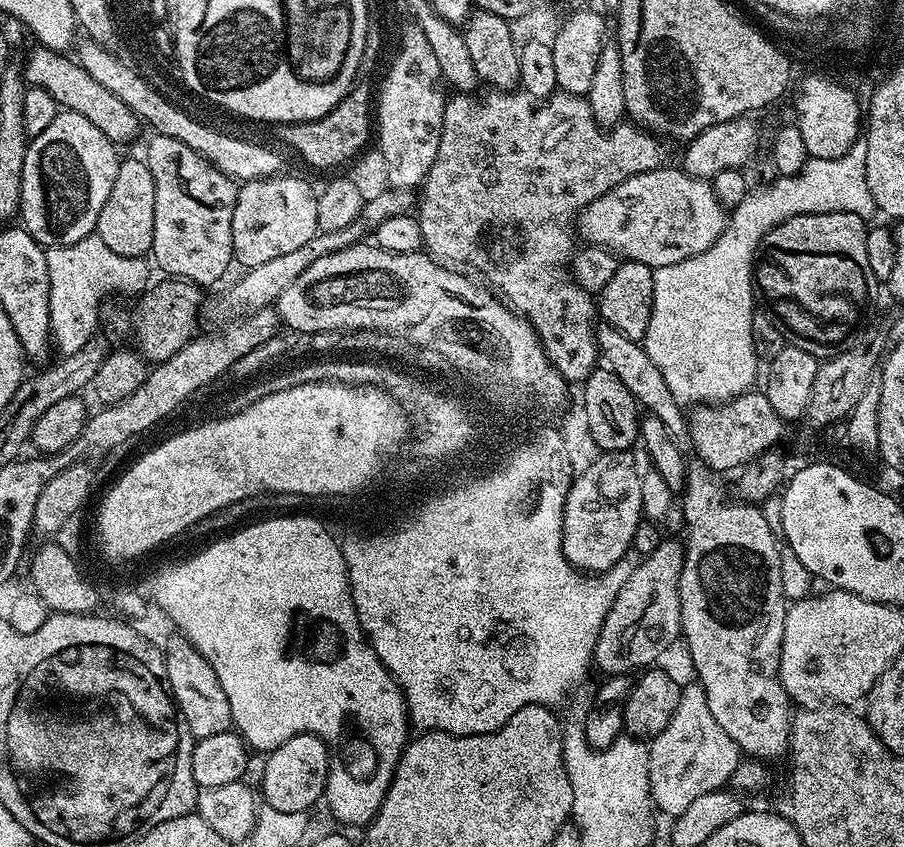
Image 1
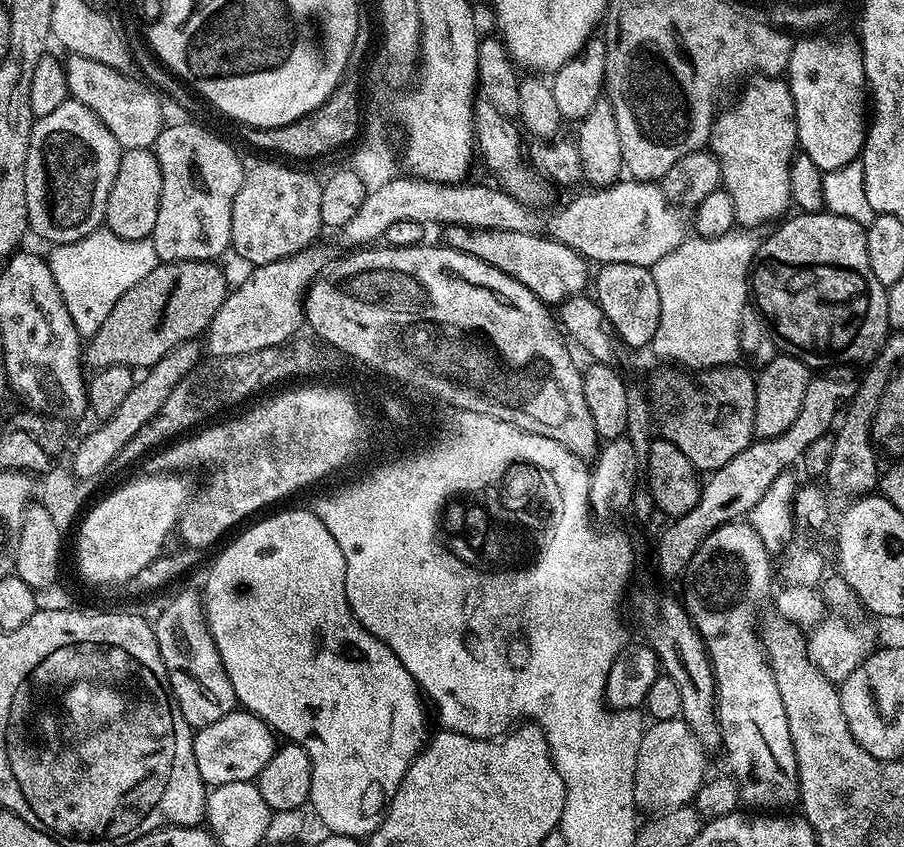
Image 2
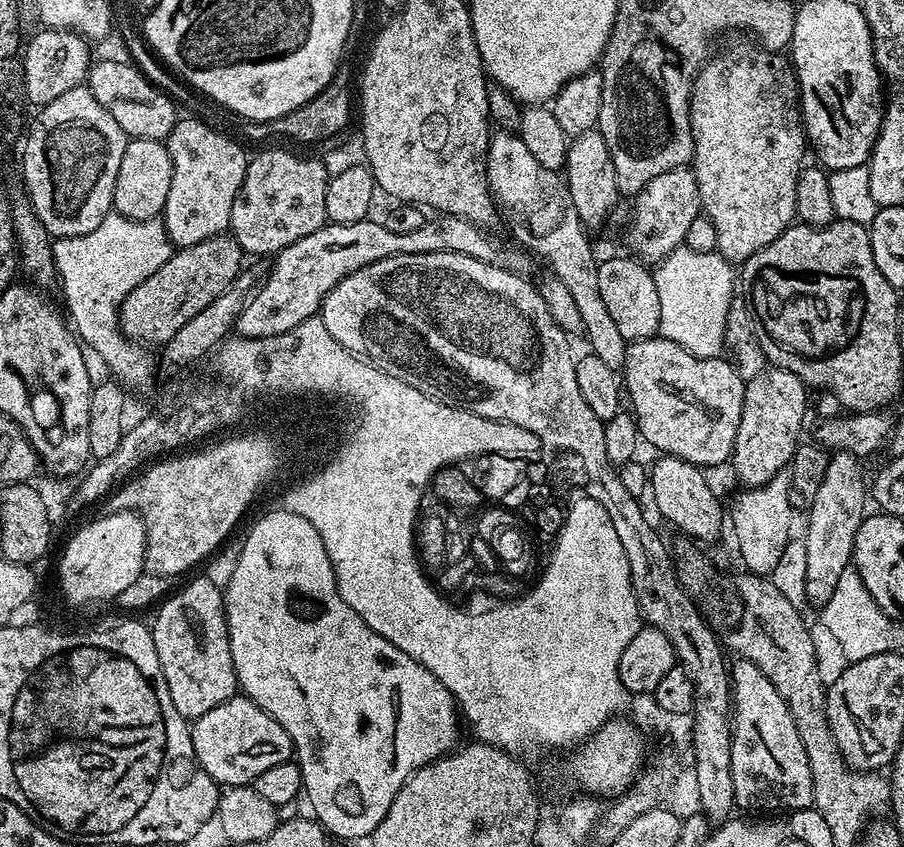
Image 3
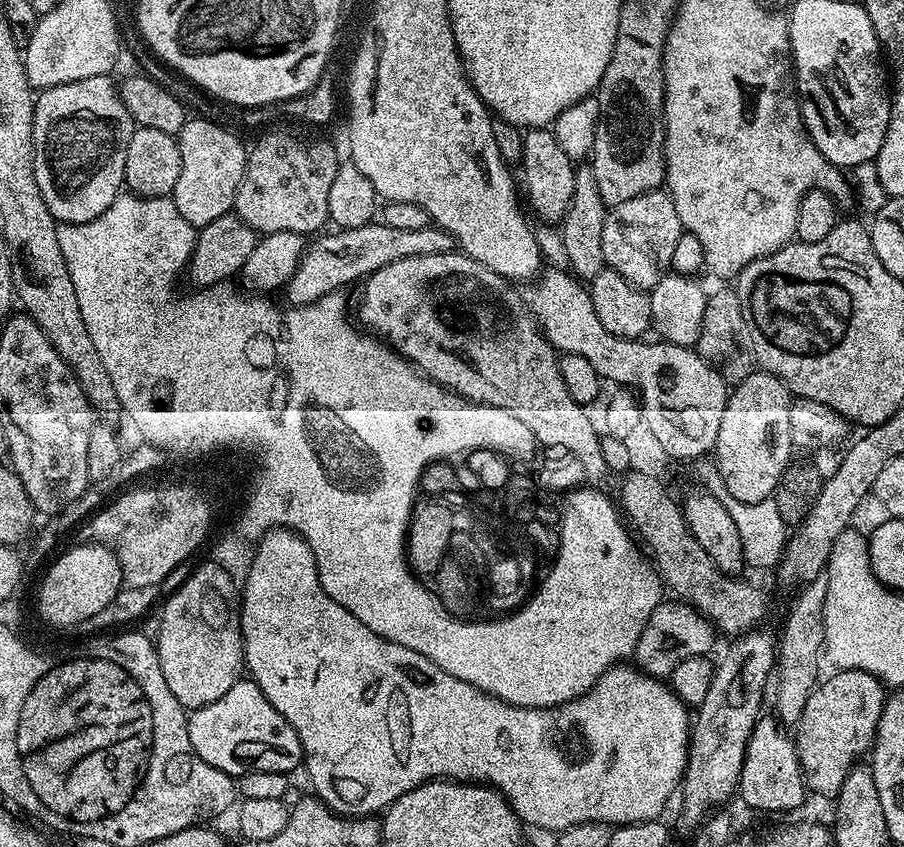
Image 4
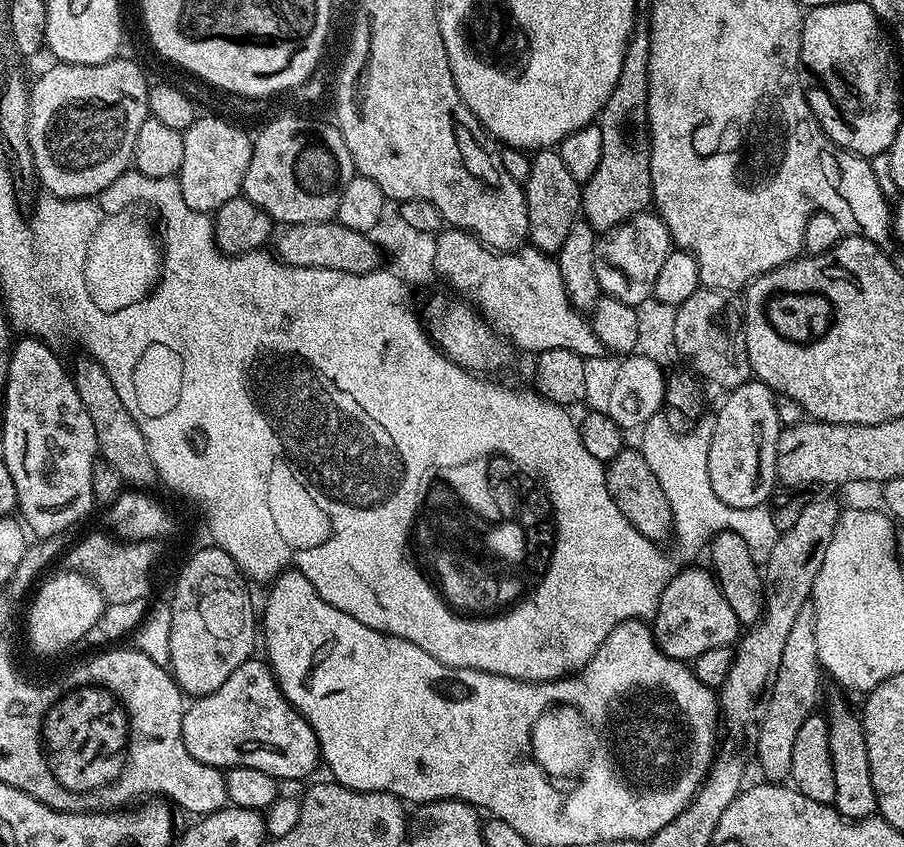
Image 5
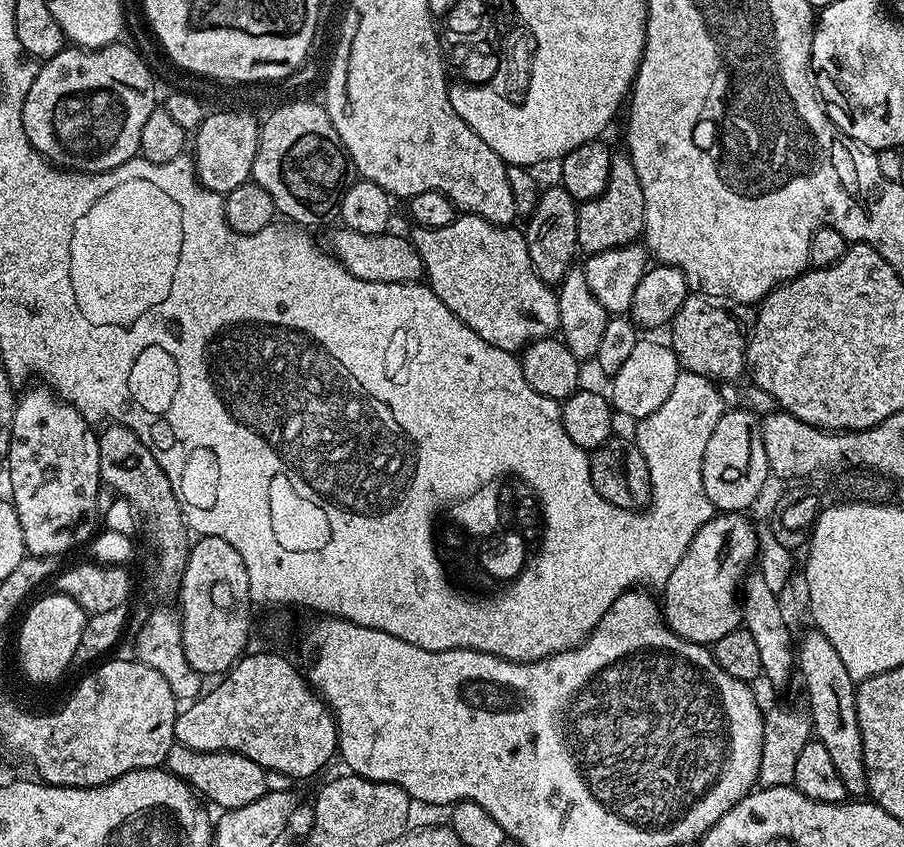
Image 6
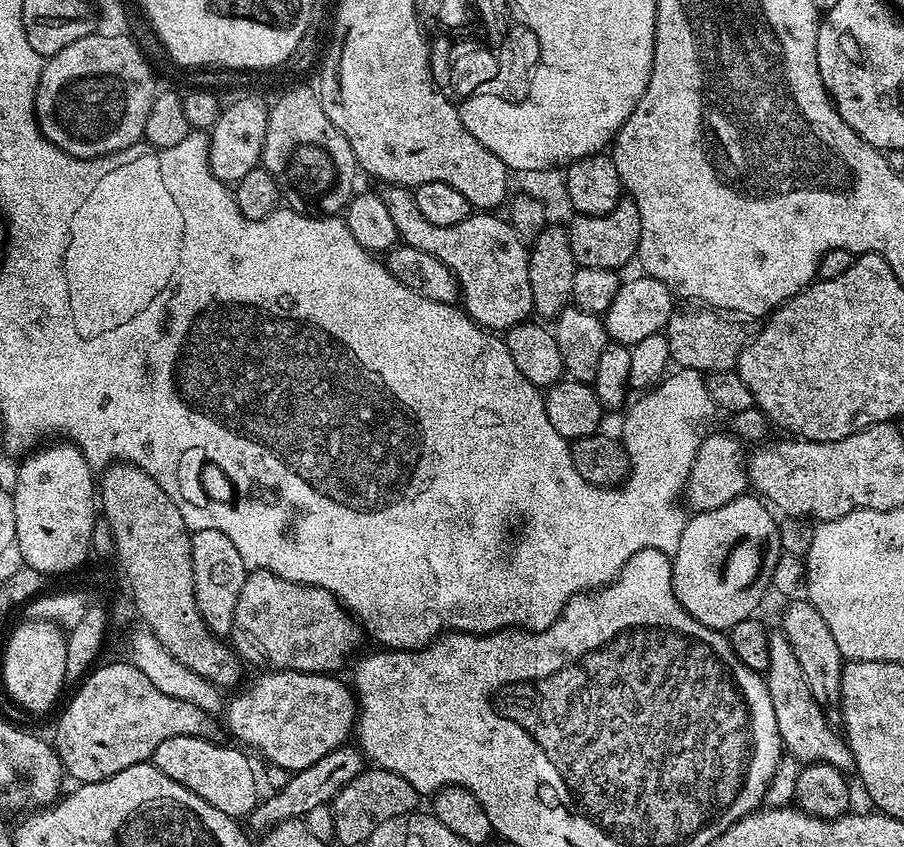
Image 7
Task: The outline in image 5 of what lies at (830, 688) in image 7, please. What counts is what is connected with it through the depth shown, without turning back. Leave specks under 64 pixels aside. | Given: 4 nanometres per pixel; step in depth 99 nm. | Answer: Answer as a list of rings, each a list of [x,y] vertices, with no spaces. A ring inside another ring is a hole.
[[[836,700],[832,709],[826,712],[828,722],[828,741],[830,742],[830,762],[834,770],[834,798],[832,804],[847,820],[864,820],[867,816],[877,815],[876,795],[874,794],[874,782],[870,782],[870,757],[866,754],[866,734],[859,715],[856,716],[843,704]]]

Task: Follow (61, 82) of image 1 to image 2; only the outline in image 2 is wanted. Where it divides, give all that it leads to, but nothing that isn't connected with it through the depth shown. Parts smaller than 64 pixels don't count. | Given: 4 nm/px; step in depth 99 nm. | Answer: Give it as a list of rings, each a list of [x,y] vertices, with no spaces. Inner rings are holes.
[[[69,55],[67,59],[63,61],[63,65],[69,97],[82,102],[86,110],[94,113],[102,126],[106,126],[106,130],[114,134],[121,149],[152,148],[158,134],[166,127],[164,108],[160,105],[161,97],[151,87],[143,88],[138,81],[131,80],[131,75],[110,66],[102,66],[102,62],[73,55]]]

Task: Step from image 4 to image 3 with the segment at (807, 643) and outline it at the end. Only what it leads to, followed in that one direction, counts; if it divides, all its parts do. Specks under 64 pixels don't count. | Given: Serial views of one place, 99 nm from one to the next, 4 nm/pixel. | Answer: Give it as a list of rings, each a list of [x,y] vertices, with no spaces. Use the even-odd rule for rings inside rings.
[[[832,452],[828,457],[826,478],[814,497],[812,507],[807,509],[808,537],[804,540],[804,592],[822,606],[830,602],[838,578],[852,564],[852,551],[860,521],[864,519],[864,496],[866,500],[866,480],[856,476],[860,472],[861,461],[850,452]]]

